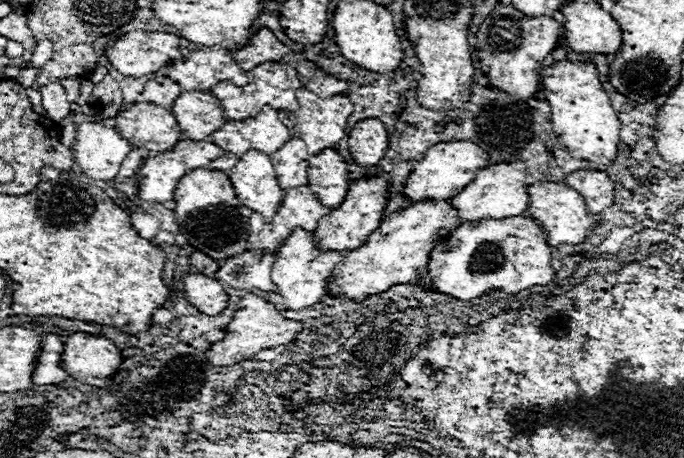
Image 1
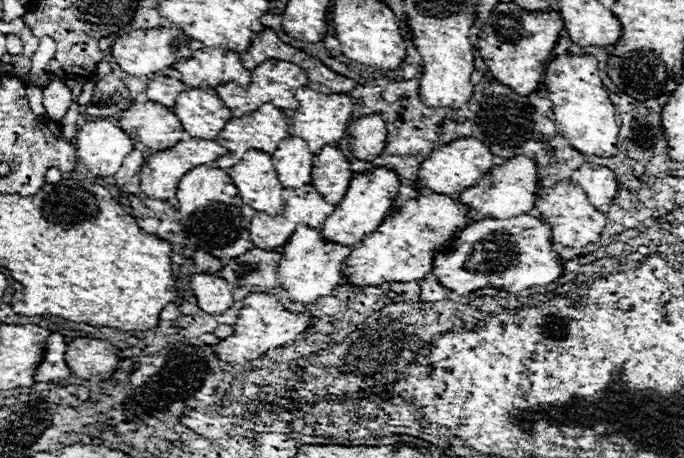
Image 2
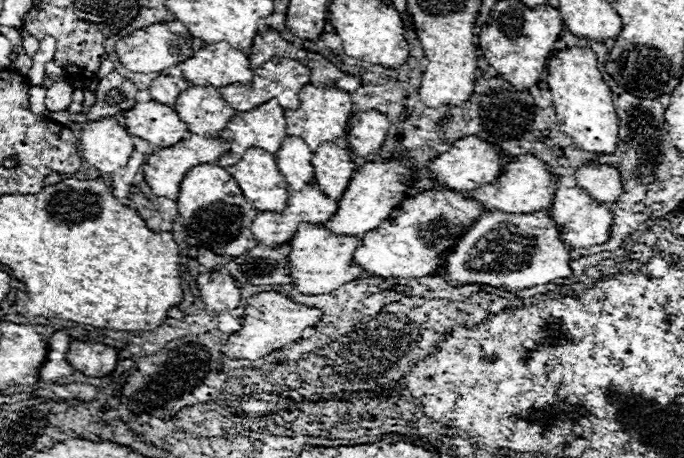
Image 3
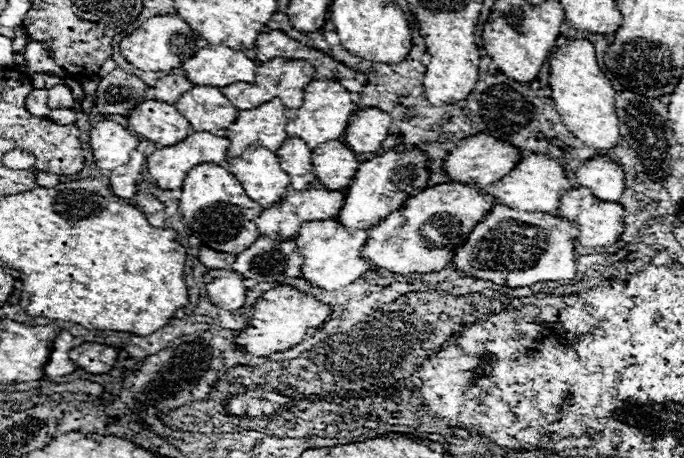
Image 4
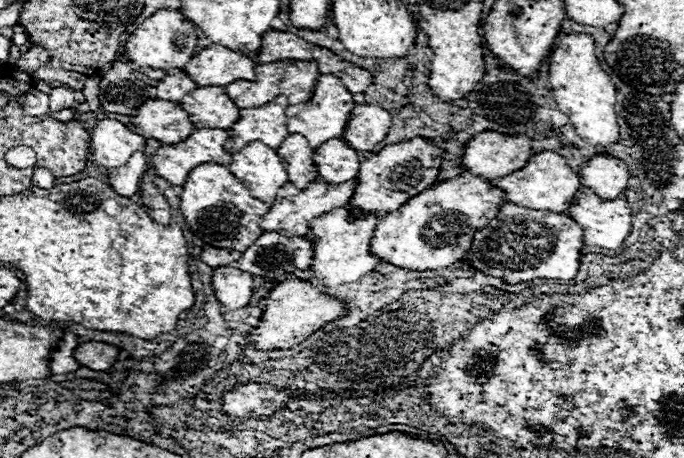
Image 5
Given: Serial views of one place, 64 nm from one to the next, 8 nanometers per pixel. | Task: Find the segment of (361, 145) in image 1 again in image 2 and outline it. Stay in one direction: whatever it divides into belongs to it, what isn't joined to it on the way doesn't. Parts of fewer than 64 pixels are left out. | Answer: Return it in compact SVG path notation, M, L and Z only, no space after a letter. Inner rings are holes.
M380 114L360 116L348 126L348 148L358 160L372 160L382 154L386 122Z

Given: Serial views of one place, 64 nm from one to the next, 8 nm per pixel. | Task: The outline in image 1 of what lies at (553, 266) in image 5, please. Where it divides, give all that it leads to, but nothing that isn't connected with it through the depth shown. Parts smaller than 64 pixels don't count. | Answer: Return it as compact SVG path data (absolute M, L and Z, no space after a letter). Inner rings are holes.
M512 216L504 220L460 224L448 240L432 250L428 274L432 284L426 286L460 300L472 300L492 290L518 294L530 286L546 286L556 270L552 268L552 254L544 228L528 216Z

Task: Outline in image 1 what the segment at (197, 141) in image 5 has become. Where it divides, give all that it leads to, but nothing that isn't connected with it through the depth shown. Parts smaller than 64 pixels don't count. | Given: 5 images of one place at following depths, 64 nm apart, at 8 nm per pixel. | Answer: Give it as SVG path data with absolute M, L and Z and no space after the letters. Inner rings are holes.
M180 140L172 150L158 154L154 158L146 158L140 172L138 172L138 196L146 202L166 202L174 198L174 190L178 180L196 168L204 168L208 162L224 156L222 148L216 148L212 142L196 142L196 140Z

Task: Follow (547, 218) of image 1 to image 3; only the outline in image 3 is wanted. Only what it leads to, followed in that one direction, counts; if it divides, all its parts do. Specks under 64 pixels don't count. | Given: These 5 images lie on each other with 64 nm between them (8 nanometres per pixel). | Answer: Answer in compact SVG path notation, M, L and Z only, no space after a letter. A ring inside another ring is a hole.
M558 186L556 198L550 206L550 216L562 228L562 234L560 234L562 242L566 242L572 248L588 248L588 246L596 246L596 244L604 244L610 238L612 210L604 204L594 204L588 190L584 190L584 188Z

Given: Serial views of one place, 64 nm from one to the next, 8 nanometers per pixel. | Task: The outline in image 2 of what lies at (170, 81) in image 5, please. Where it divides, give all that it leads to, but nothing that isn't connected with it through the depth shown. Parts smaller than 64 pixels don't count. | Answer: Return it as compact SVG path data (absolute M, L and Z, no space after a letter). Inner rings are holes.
M158 76L154 78L148 88L146 88L146 96L148 100L156 102L156 104L162 104L162 106L168 106L172 108L176 104L176 98L180 92L184 92L184 84L178 80L178 78L170 78L170 76Z

